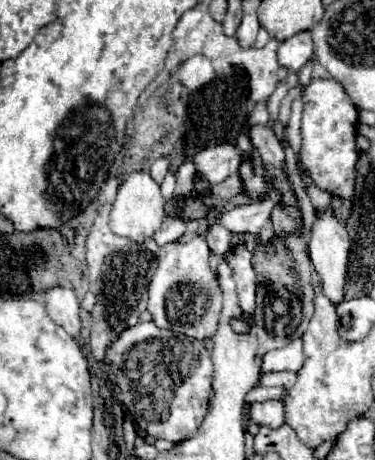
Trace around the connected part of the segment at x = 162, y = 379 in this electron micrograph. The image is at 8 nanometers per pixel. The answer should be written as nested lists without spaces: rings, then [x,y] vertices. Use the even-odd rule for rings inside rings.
[[[152,320],[124,328],[106,350],[106,364],[136,426],[154,438],[182,442],[198,434],[212,392],[212,360],[204,342],[158,328]]]

